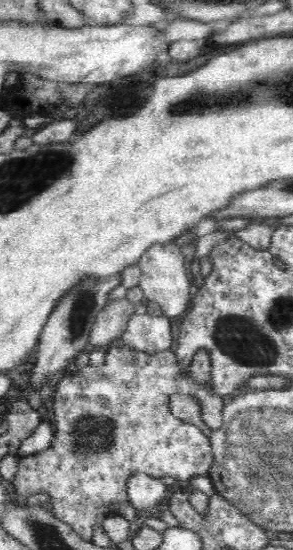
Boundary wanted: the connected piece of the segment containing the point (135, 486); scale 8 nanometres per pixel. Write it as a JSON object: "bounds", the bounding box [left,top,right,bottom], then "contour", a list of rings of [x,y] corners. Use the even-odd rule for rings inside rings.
{"bounds":[126,471,167,514],"contour":[[[139,471],[130,474],[126,489],[130,504],[139,511],[147,510],[149,514],[156,511],[167,494],[167,487],[161,479]]]}

